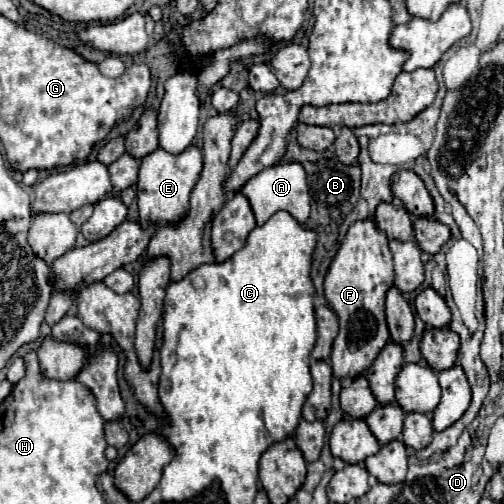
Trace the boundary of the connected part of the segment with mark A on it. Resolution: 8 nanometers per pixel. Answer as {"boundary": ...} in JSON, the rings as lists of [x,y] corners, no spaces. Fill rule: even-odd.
{"boundary":[[[300,162],[276,164],[276,166],[270,166],[270,168],[264,168],[262,172],[252,176],[242,186],[242,194],[250,200],[258,226],[264,224],[278,210],[290,212],[302,224],[308,220],[308,214],[310,214],[310,188],[308,188],[308,182],[306,182],[304,166]]]}

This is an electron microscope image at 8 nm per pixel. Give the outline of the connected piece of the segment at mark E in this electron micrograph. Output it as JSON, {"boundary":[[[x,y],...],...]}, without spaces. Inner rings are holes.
{"boundary":[[[188,146],[180,154],[164,152],[156,148],[148,156],[140,160],[138,172],[138,210],[140,210],[140,224],[146,228],[152,222],[178,222],[188,212],[190,192],[196,186],[202,172],[202,152],[198,146]]]}

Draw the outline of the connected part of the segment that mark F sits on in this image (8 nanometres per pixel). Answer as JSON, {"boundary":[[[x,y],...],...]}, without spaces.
{"boundary":[[[374,220],[354,222],[348,228],[348,234],[334,262],[330,264],[330,270],[324,280],[324,294],[326,294],[328,306],[338,314],[338,322],[340,322],[340,332],[332,346],[332,370],[336,378],[342,380],[346,376],[358,376],[362,374],[362,370],[368,370],[372,360],[388,342],[390,334],[388,334],[386,316],[384,316],[384,296],[392,284],[394,284],[394,268],[392,268],[392,252],[388,248],[388,236],[380,232],[380,228],[376,228]]]}

